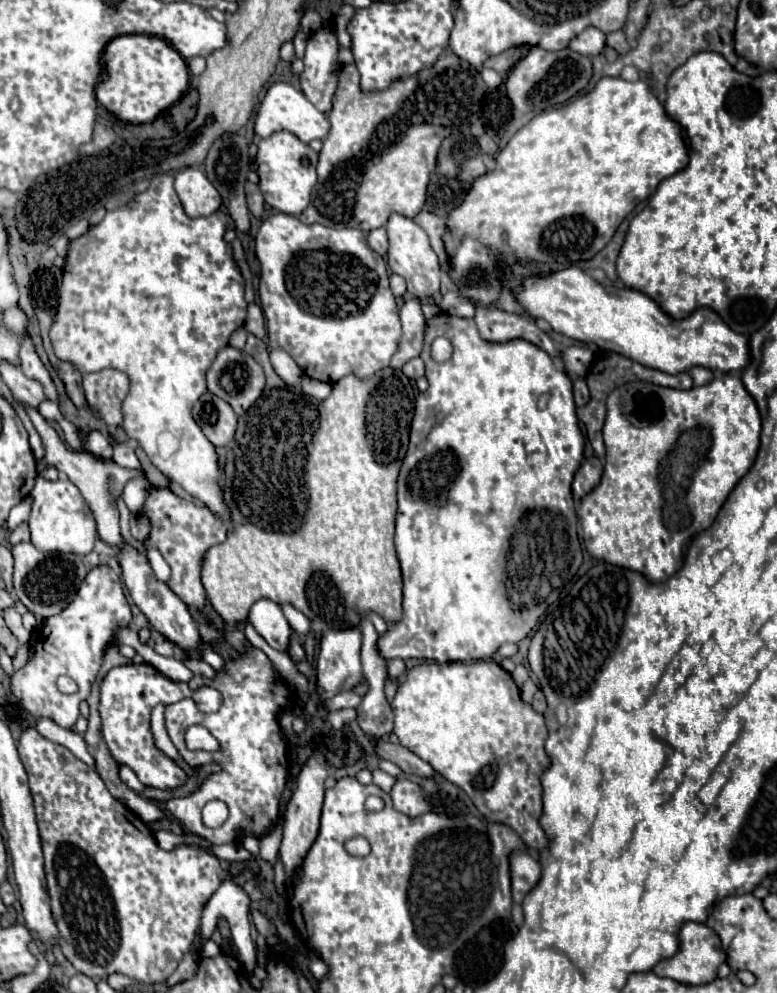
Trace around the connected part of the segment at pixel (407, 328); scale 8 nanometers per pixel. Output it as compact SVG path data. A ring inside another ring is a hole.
M418 298L404 300L400 308L400 322L402 322L402 338L398 342L396 354L392 356L392 362L390 362L392 368L402 368L408 360L416 358L422 350L426 318L422 314Z

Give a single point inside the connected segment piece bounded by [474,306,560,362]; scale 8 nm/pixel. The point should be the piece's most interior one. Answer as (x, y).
(495, 325)

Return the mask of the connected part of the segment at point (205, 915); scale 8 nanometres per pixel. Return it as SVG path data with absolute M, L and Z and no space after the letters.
M222 882L202 912L202 940L208 940L208 924L216 924L218 916L230 922L238 960L250 974L256 968L256 946L250 938L250 898L234 882Z

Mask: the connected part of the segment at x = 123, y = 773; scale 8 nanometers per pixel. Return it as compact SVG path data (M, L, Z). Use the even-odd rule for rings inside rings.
M121 766L119 769L119 777L130 789L141 793L145 786L138 780L136 774L127 766Z

